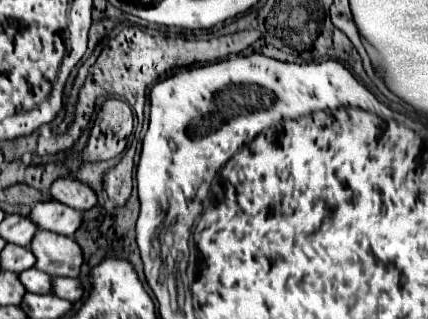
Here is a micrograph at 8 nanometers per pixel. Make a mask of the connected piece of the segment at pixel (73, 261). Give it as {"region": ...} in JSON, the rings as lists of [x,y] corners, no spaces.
{"region":[[[37,230],[29,248],[35,256],[35,268],[49,274],[51,278],[79,276],[83,256],[81,256],[81,248],[75,242],[75,238],[55,236],[53,232]]]}

